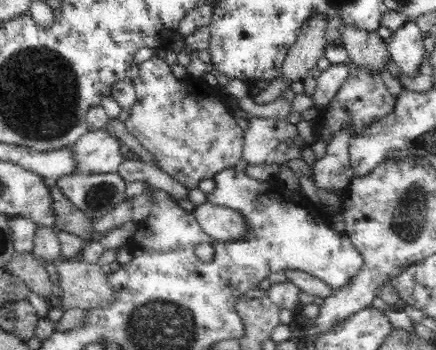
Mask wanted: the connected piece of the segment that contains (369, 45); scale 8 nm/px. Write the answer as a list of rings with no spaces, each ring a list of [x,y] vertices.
[[[344,27],[341,43],[347,49],[352,64],[378,74],[382,69],[387,69],[386,64],[391,53],[389,45],[378,32],[364,32],[354,27]]]

